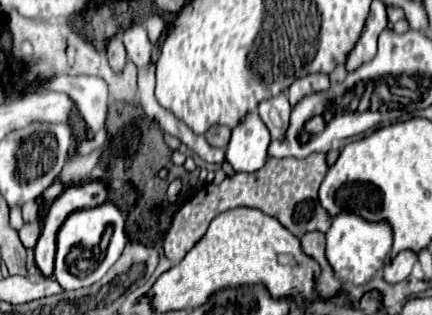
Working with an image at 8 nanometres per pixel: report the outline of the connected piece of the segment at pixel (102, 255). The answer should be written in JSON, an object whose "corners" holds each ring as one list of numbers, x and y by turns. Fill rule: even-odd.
{"corners":[[104,202,94,208,76,210,68,216,56,236,56,264,54,278,64,290,78,290,96,284,122,256,126,244,126,214,114,204]]}

